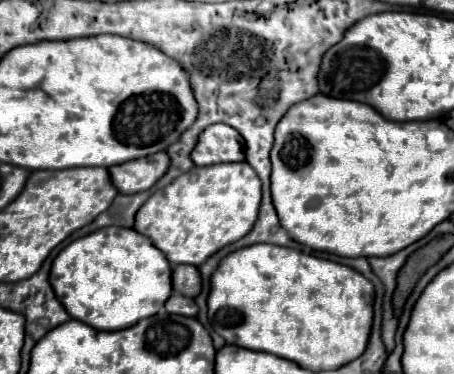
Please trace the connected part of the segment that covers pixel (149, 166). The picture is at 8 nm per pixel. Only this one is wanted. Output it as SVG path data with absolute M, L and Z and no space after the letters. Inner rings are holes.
M165 152L145 156L143 160L129 160L125 164L115 164L109 168L113 186L121 194L135 194L149 190L169 168L169 158Z

